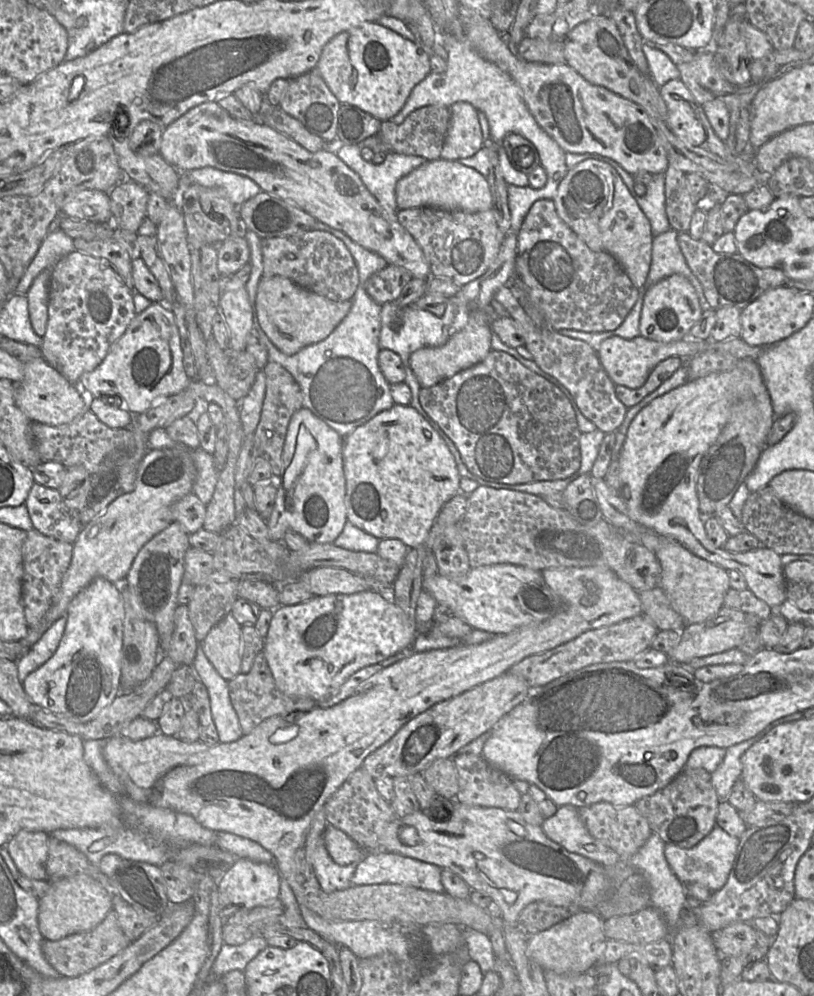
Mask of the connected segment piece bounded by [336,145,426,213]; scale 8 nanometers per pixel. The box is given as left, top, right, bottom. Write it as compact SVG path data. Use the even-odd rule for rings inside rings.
M343 145L337 156L361 178L369 192L389 213L397 213L395 187L400 178L425 163L420 156L386 153L385 160L379 164L365 161L357 145Z

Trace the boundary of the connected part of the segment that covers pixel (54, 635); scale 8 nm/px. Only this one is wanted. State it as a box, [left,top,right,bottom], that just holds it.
[17,617,66,682]

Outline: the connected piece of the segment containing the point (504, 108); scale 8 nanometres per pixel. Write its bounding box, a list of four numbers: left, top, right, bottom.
[389,31,568,232]

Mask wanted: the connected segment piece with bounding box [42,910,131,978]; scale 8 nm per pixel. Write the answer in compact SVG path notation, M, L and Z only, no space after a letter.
M111 910L94 929L69 935L58 941L44 940L42 953L46 961L60 976L72 978L83 975L105 963L119 952L124 950L131 941L121 930L116 913Z

